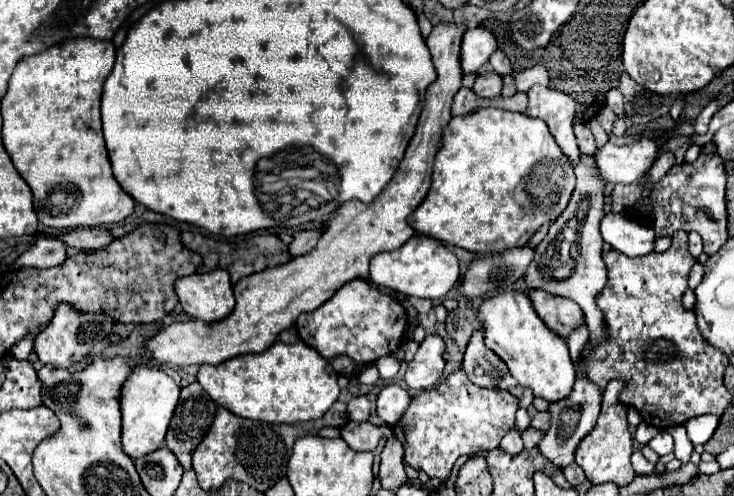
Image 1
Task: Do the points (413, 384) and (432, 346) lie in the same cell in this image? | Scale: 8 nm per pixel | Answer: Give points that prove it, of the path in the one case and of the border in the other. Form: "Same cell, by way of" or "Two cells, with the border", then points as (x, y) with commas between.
Same cell, by way of (427, 371)

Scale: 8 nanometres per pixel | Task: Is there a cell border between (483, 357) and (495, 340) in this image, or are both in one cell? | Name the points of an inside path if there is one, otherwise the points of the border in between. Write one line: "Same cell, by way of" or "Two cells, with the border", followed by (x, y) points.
Two cells, with the border (481, 329), (484, 331), (484, 344), (506, 363), (512, 376), (516, 378), (517, 385)

